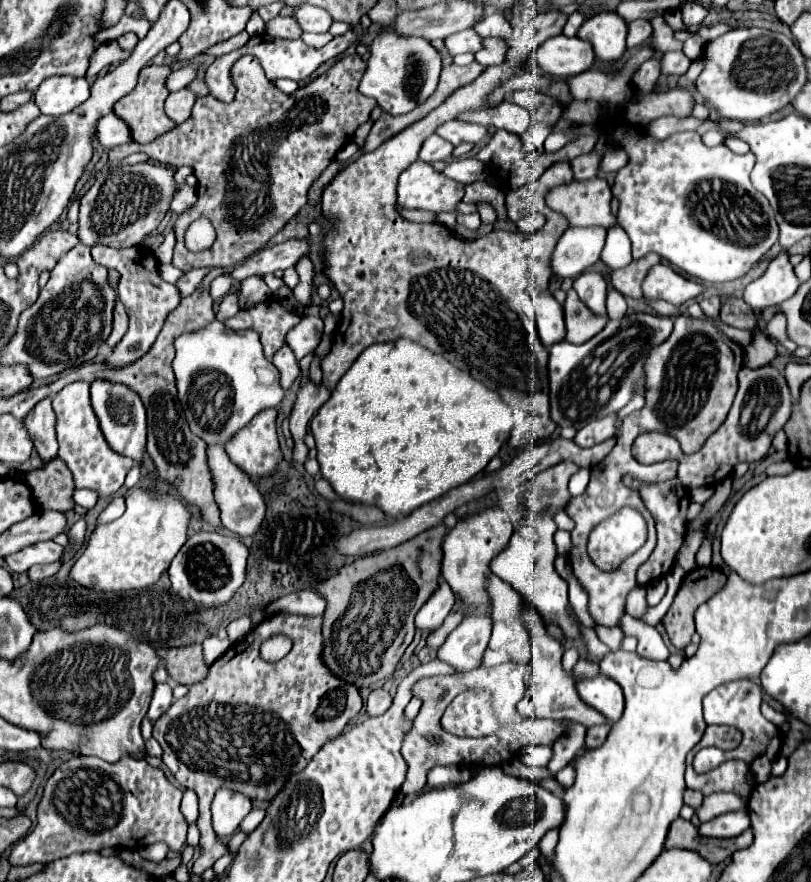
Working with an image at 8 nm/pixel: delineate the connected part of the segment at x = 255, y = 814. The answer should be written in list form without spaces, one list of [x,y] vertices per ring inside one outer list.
[[[252,809],[252,813],[244,819],[244,823],[240,825],[240,829],[244,831],[244,833],[250,833],[250,831],[254,831],[258,825],[260,825],[260,821],[264,819],[264,809]]]

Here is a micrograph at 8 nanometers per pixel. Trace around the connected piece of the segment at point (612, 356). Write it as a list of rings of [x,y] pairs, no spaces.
[[[632,313],[620,321],[608,321],[606,327],[582,345],[568,341],[550,347],[548,377],[550,377],[550,415],[560,427],[574,425],[576,429],[590,421],[602,419],[608,413],[620,411],[632,397],[636,379],[644,373],[644,361],[654,345],[660,345],[672,333],[668,317]]]

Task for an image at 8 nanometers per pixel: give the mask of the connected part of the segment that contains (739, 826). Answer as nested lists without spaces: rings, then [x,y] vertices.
[[[746,809],[742,811],[732,811],[732,813],[724,813],[720,817],[714,817],[708,823],[702,823],[698,827],[700,835],[704,837],[716,837],[716,839],[726,839],[726,837],[736,837],[740,833],[744,833],[750,827],[750,817],[746,813]]]

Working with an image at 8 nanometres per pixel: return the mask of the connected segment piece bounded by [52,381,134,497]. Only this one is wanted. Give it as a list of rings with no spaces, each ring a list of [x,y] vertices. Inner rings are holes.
[[[76,381],[66,385],[62,391],[56,393],[56,397],[52,397],[52,407],[56,413],[56,437],[60,445],[60,459],[64,459],[64,463],[72,471],[76,487],[94,489],[100,493],[100,497],[114,495],[124,485],[124,477],[134,465],[134,461],[130,457],[114,453],[102,437],[98,419],[90,405],[90,383]]]

